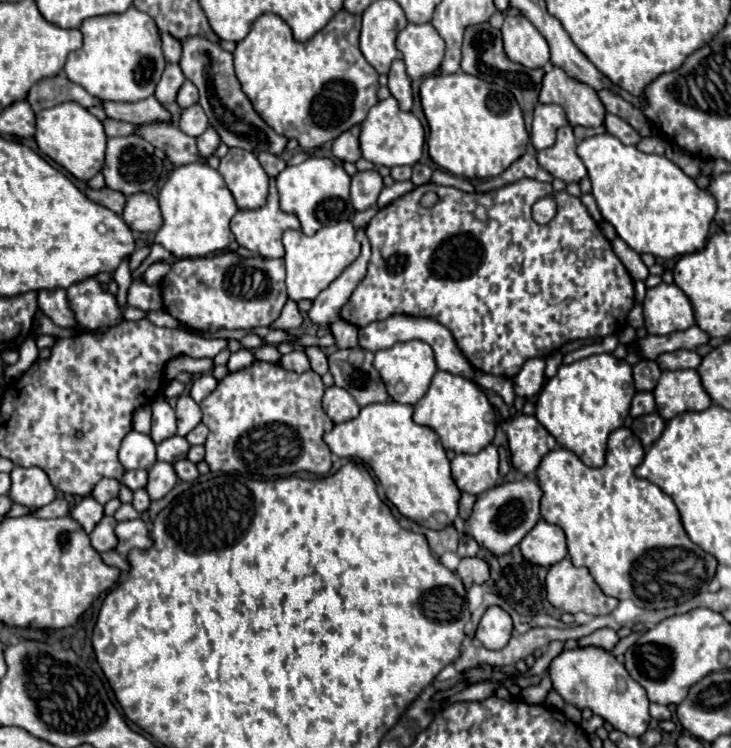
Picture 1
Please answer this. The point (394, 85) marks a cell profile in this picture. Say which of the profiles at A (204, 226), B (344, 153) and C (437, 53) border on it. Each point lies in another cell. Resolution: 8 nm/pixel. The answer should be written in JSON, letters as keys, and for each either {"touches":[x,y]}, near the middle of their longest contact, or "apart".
{"A":"apart","B":"apart","C":{"touches":[406,70]}}

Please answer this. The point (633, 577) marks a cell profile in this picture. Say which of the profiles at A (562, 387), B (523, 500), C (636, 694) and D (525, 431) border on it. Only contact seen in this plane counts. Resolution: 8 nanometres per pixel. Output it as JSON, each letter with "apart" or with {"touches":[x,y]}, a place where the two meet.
{"A":{"touches":[581,459]},"B":{"touches":[541,495]},"C":"apart","D":{"touches":[541,459]}}

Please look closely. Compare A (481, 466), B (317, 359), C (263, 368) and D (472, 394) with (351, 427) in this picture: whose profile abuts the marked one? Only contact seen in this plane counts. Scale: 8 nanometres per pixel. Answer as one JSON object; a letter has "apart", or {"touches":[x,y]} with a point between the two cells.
{"A":{"touches":[452,478]},"B":"apart","C":{"touches":[325,441]},"D":{"touches":[428,427]}}

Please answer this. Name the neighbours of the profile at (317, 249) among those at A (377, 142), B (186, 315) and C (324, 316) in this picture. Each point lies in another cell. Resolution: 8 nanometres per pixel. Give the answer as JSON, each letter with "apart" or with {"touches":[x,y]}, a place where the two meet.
{"A":"apart","B":{"touches":[284,278]},"C":{"touches":[346,266]}}

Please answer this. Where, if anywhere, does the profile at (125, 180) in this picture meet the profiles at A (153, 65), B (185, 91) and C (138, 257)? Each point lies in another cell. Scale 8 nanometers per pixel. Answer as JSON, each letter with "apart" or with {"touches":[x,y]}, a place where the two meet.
{"A":"apart","B":"apart","C":"apart"}

